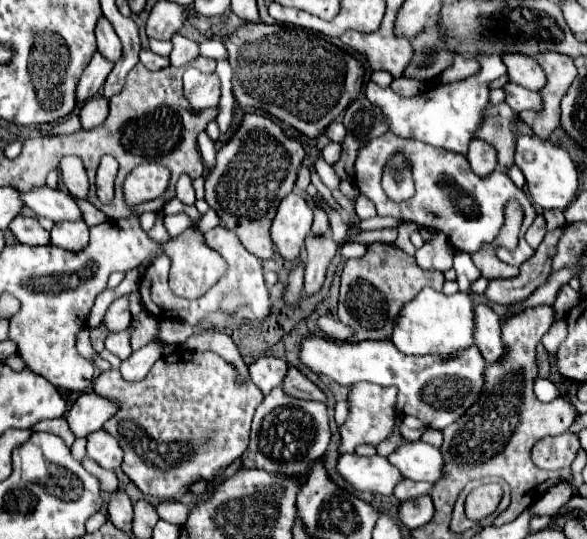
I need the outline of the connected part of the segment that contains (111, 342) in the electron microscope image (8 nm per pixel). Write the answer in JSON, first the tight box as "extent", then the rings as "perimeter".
{"extent":[105,329,131,357],"perimeter":[[[129,329],[121,333],[109,333],[105,339],[105,349],[107,351],[125,351],[125,357],[131,355],[131,343],[129,343]]]}

